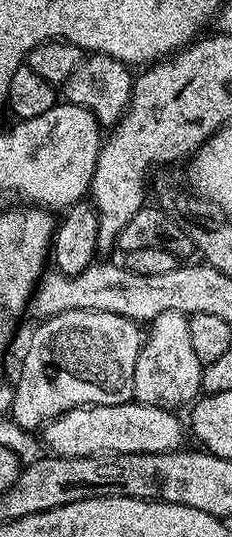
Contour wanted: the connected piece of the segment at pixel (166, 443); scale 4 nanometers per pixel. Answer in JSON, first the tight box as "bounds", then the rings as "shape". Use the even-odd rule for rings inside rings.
{"bounds":[40,403,184,457],"shape":[[[127,403],[124,405],[85,405],[79,409],[68,411],[64,415],[60,415],[55,421],[49,421],[41,430],[40,440],[47,450],[56,457],[99,457],[105,453],[167,453],[173,449],[183,448],[182,441],[182,425],[184,429],[184,421],[178,418],[177,412],[161,409],[160,407],[152,407],[151,405],[139,405],[137,403]]]}

